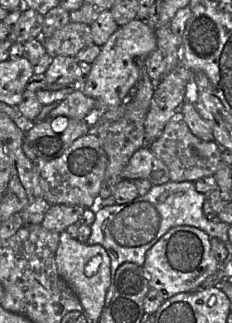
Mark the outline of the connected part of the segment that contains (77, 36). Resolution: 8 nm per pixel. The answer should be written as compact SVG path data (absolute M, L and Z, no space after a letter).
M72 21L43 41L43 46L51 57L75 57L79 51L92 44L90 25Z

